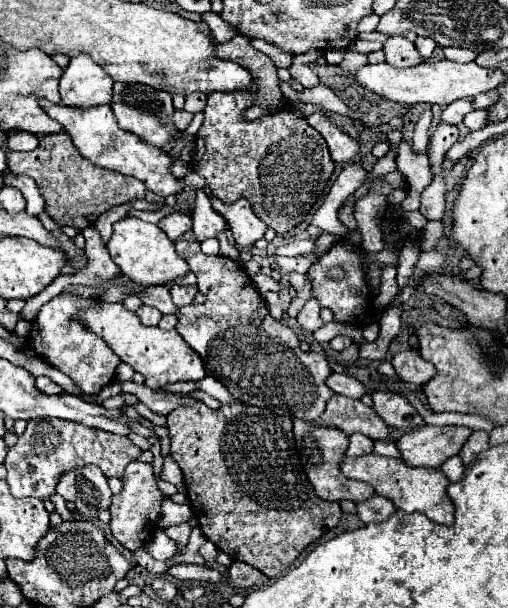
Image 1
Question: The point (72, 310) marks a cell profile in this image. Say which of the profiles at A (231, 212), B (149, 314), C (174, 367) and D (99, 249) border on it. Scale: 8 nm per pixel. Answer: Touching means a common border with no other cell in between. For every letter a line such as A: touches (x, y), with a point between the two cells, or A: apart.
A: apart
B: apart
C: touches (96, 333)
D: touches (45, 303)

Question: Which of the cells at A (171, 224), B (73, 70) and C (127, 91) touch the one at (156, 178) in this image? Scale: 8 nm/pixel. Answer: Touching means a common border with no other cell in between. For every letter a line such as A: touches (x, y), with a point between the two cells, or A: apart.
A: apart
B: touches (83, 107)
C: touches (132, 132)

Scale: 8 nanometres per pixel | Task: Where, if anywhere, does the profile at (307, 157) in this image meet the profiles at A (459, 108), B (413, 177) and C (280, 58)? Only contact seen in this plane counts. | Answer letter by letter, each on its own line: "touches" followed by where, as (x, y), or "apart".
A: apart
B: apart
C: touches (263, 53)

